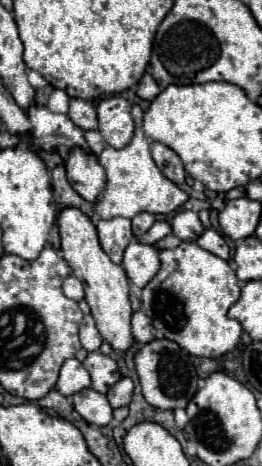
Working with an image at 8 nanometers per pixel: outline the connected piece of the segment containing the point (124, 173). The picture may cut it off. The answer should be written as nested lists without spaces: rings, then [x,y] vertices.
[[[140,129],[124,149],[106,147],[98,155],[98,161],[106,171],[104,193],[94,203],[94,211],[100,215],[100,219],[112,219],[112,217],[132,219],[136,213],[142,213],[142,211],[148,211],[154,215],[172,213],[188,199],[188,195],[178,185],[174,185],[172,181],[166,181],[166,177],[158,173],[158,167],[150,155],[150,141],[144,137]]]

